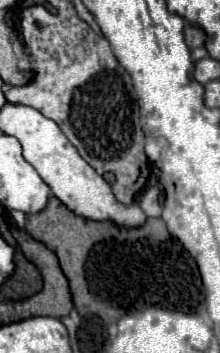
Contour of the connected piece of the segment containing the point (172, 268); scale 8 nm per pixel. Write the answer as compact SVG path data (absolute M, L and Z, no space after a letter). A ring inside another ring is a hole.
M53 196L49 198L49 204L41 212L27 216L25 228L35 240L47 244L59 256L61 268L69 278L75 310L79 314L97 314L105 322L117 322L121 316L145 310L149 306L163 306L179 312L199 312L203 306L203 284L199 278L197 264L177 238L171 236L169 246L167 226L161 218L147 218L145 224L127 230L111 220L95 222L77 216Z

